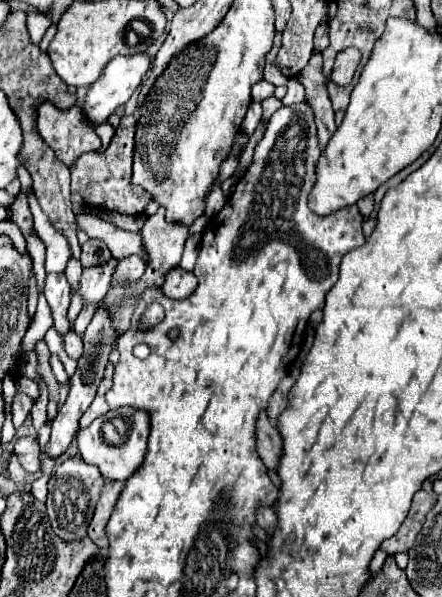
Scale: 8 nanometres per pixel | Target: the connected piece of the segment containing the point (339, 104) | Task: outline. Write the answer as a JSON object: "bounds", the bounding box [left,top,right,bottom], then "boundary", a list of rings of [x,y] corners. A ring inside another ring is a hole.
{"bounds":[326,74,358,110],"boundary":[[[358,74],[354,76],[354,82],[348,84],[348,86],[344,86],[344,88],[342,86],[336,86],[332,80],[328,80],[326,86],[328,86],[328,94],[330,94],[330,100],[332,100],[334,110],[346,110],[348,100],[350,100],[350,92],[352,92],[356,80],[358,80]]]}

